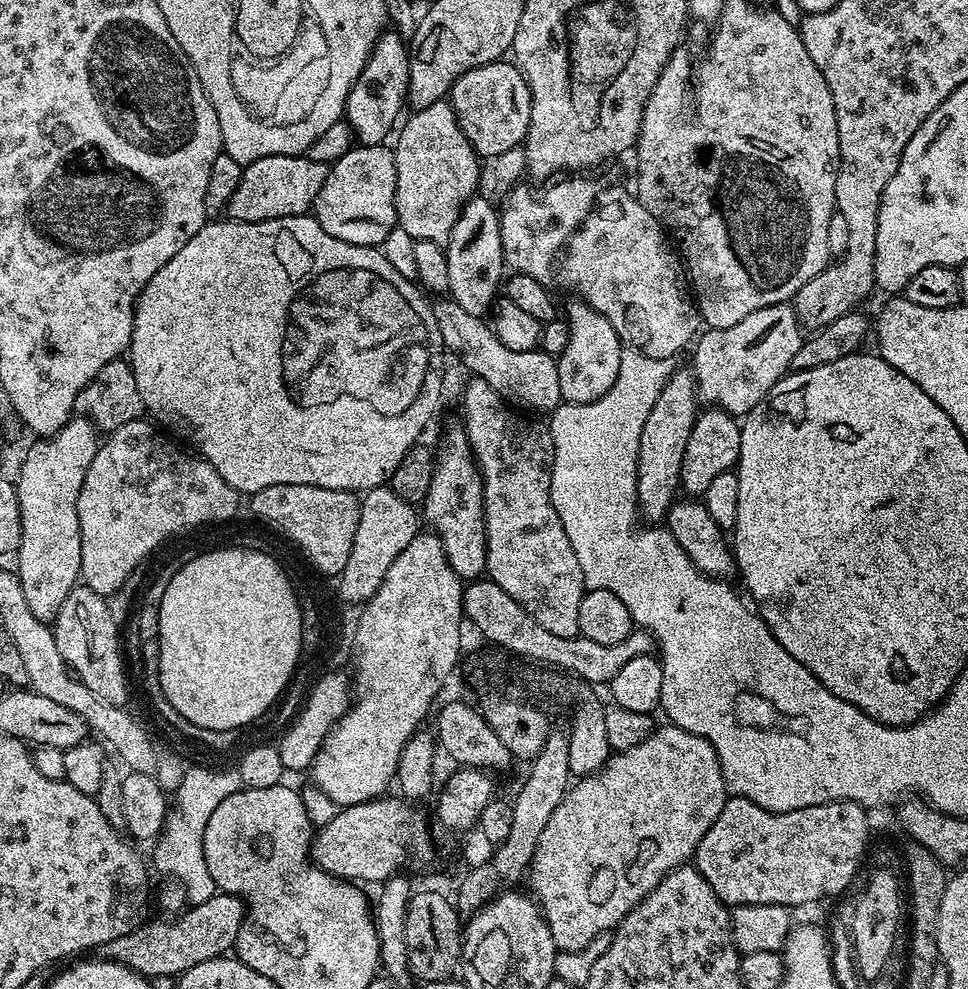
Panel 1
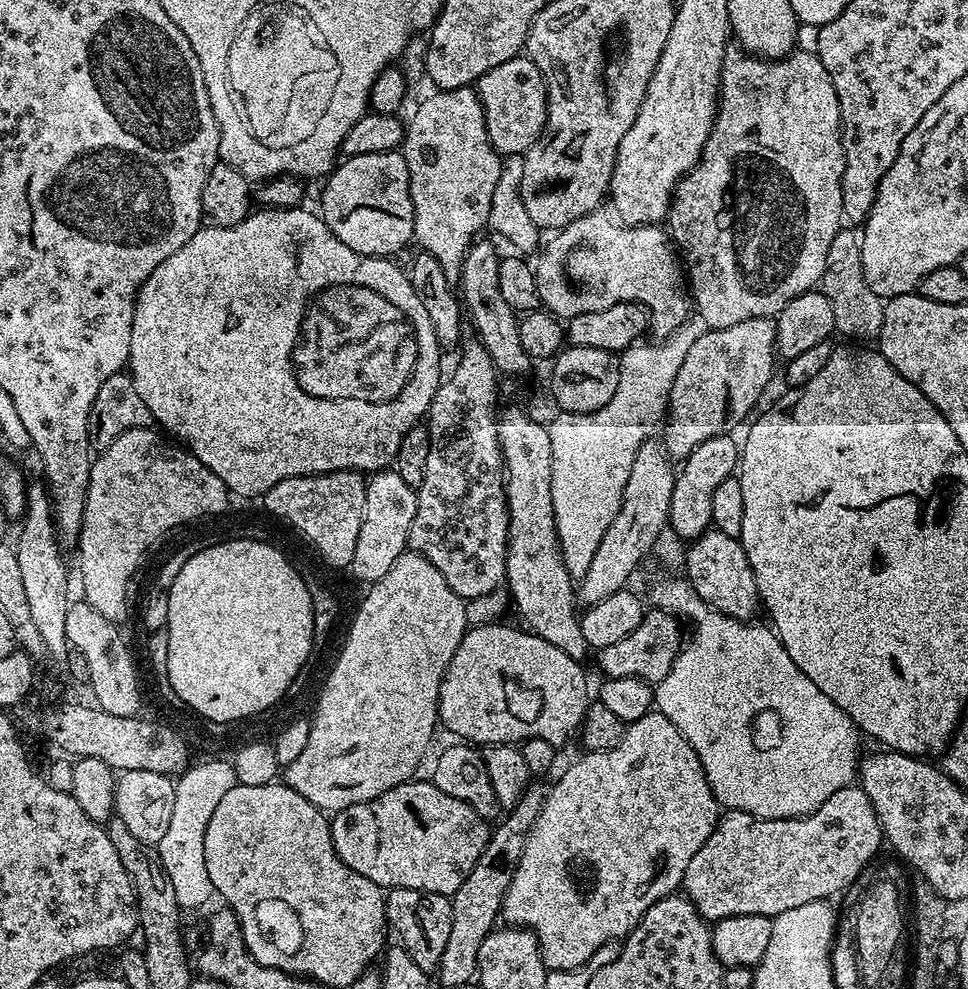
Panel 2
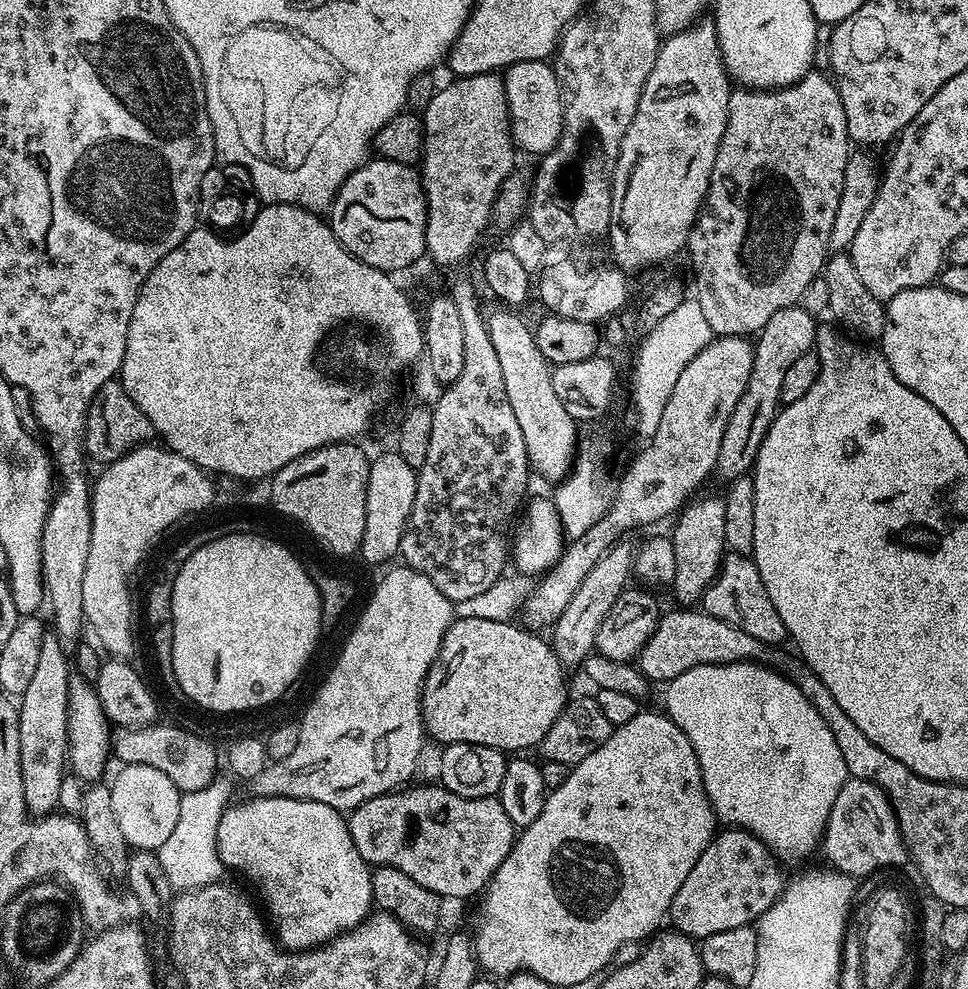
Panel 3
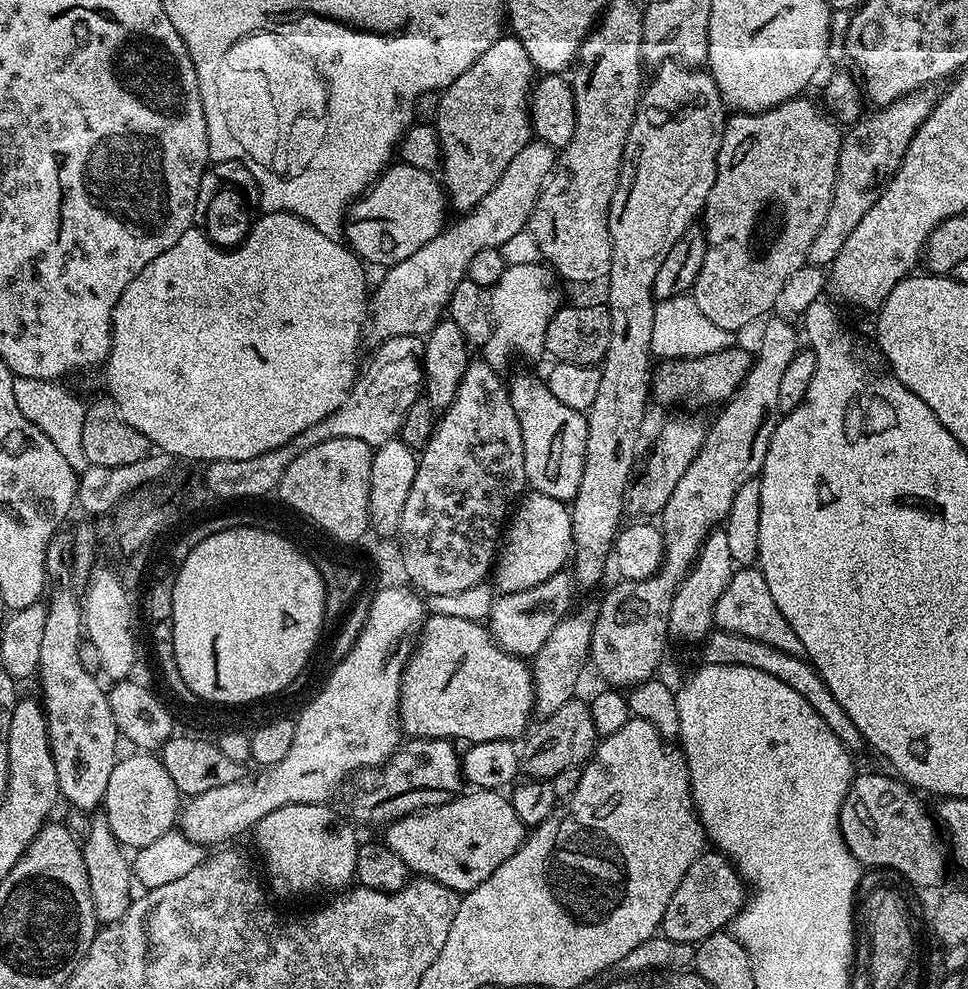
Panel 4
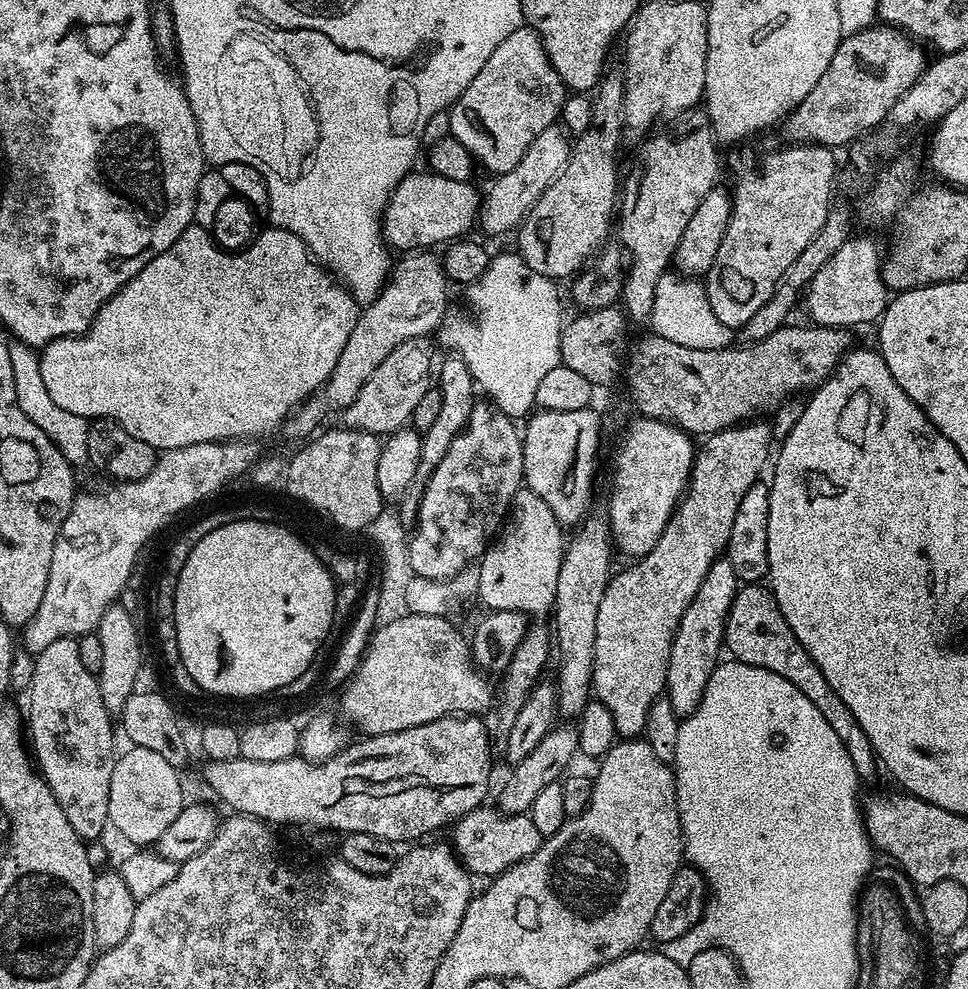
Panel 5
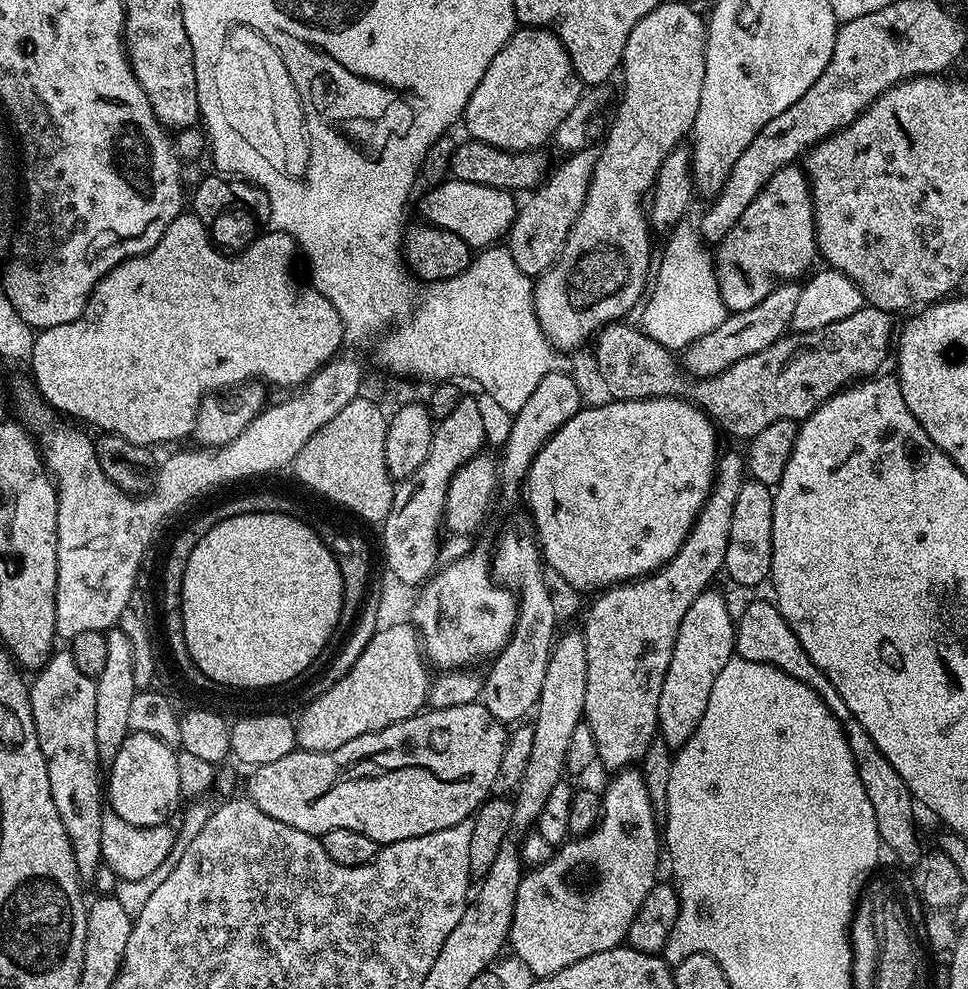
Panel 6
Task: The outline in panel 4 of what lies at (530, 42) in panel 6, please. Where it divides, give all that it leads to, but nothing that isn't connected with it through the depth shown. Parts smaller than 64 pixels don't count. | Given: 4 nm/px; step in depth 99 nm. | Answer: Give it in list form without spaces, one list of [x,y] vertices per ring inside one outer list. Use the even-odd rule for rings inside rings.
[[[502,34],[448,88],[439,93],[440,105],[434,127],[440,139],[442,187],[448,203],[457,213],[468,212],[502,178],[502,170],[518,155],[518,150],[533,139],[529,101],[533,92],[534,69],[526,46],[511,34]]]

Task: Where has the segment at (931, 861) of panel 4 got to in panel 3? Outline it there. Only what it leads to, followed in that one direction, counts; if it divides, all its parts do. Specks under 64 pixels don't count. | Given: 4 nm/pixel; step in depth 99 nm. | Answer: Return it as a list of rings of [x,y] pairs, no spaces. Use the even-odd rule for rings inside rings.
[[[851,778],[844,783],[842,790],[838,790],[838,798],[834,798],[834,806],[824,827],[822,852],[823,848],[825,858],[832,863],[829,865],[853,878],[868,876],[879,868],[892,868],[909,859],[886,793],[870,782]]]

